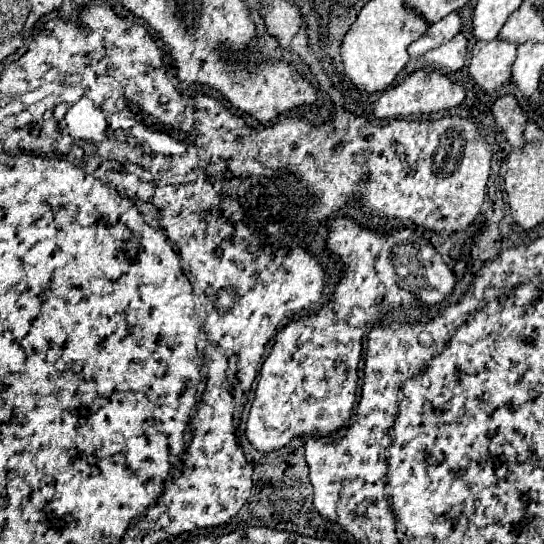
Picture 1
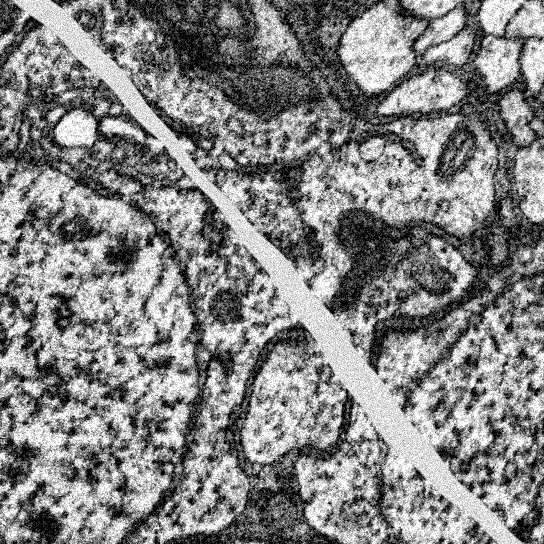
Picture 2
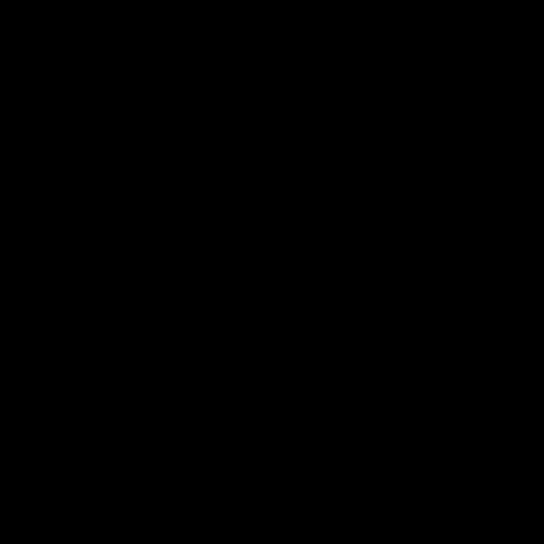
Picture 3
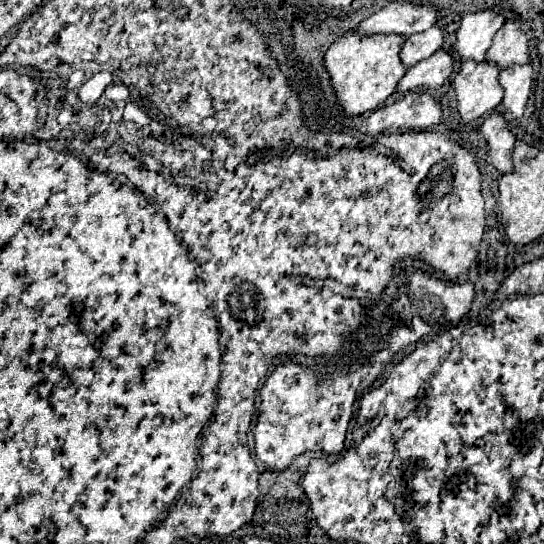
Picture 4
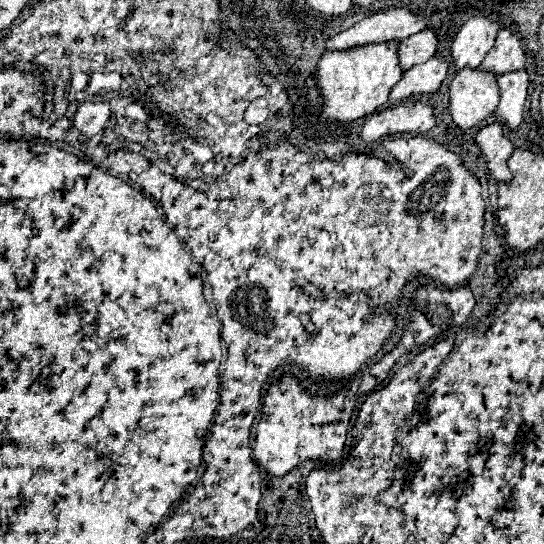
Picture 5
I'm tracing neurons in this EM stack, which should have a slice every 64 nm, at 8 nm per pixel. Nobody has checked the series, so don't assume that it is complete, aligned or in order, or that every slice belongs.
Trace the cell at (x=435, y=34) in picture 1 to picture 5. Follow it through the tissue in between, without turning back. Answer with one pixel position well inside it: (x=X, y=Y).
(x=421, y=48)

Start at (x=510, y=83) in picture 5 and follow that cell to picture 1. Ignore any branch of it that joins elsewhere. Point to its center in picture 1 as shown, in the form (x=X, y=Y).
(x=532, y=59)

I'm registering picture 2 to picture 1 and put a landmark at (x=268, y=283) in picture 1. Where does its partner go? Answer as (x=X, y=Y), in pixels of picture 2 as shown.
(x=261, y=290)

